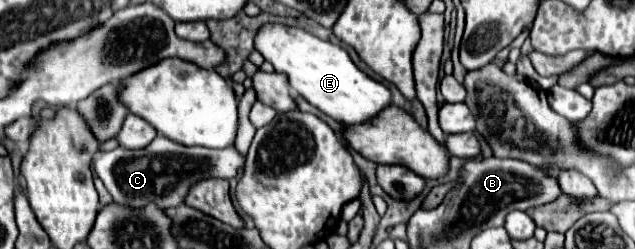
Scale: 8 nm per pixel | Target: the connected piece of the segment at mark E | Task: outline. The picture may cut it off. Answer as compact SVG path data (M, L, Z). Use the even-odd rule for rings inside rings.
M265 24L257 32L255 50L259 50L263 58L275 66L275 72L289 76L289 84L297 94L345 126L365 124L393 104L391 90L359 70L345 48L321 40L301 28Z

